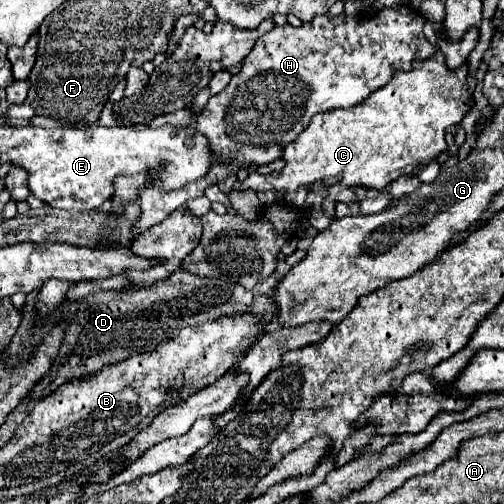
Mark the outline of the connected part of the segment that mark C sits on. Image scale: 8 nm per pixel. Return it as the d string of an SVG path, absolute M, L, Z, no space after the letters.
M436 52L428 60L412 62L410 72L402 72L402 70L396 72L386 86L382 86L380 90L374 90L362 104L352 106L348 110L330 110L330 112L316 114L310 120L308 128L304 132L300 132L294 142L284 146L284 150L282 150L284 168L280 170L280 174L264 176L264 174L252 172L242 182L242 190L274 192L278 198L284 198L286 194L296 192L300 186L306 186L308 190L312 190L314 184L324 184L326 178L340 176L340 182L336 182L334 186L324 186L328 192L324 198L324 206L326 206L326 212L330 212L330 214L338 202L344 202L344 204L356 202L358 200L356 188L384 190L398 176L410 174L416 164L428 164L440 152L446 150L446 140L444 140L446 128L456 126L472 106L468 86L466 86L466 74L468 74L466 64L456 70L446 68L442 52Z

